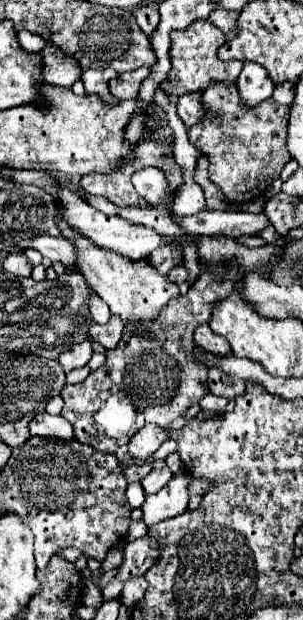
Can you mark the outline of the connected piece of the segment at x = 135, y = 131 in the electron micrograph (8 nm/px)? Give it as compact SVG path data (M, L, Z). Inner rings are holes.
M141 112L133 114L133 118L131 118L131 122L129 122L127 130L125 130L125 136L127 136L127 140L129 140L129 142L139 140L139 138L143 136L143 126L145 126L145 120L147 120L147 118L145 118Z

